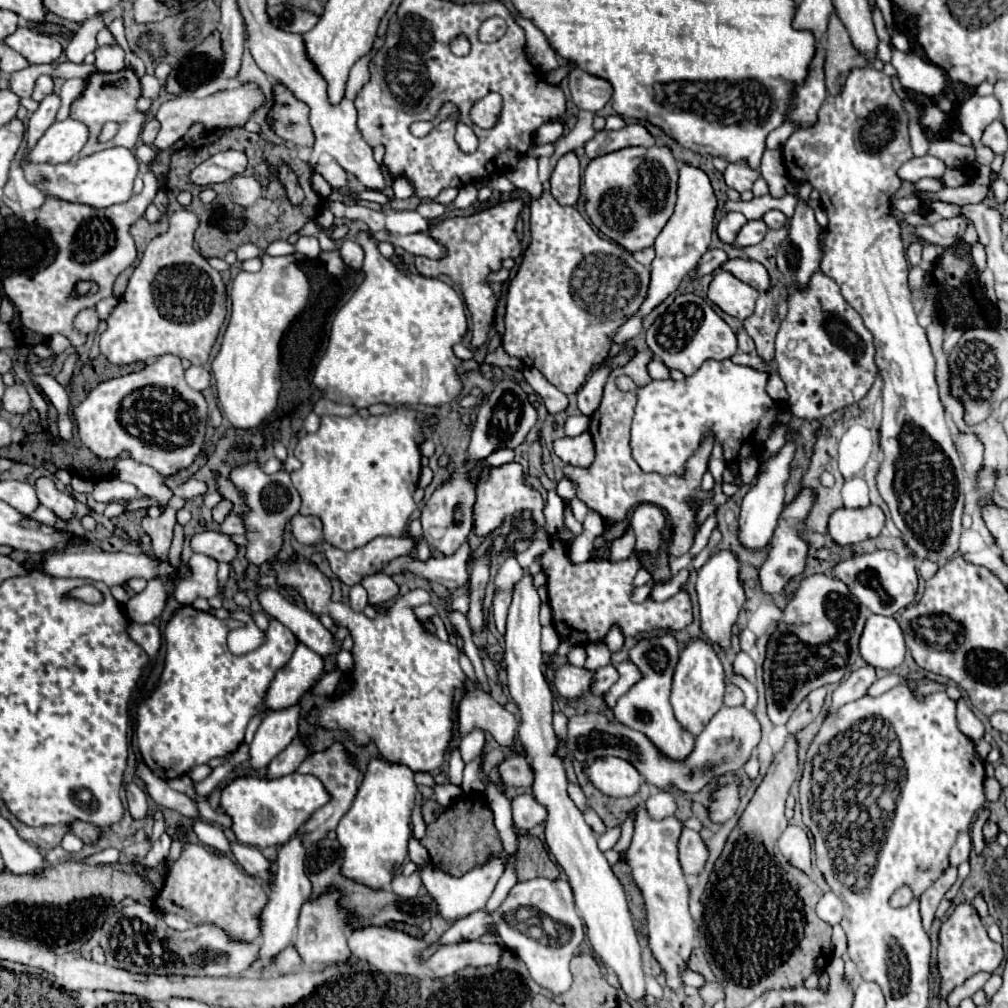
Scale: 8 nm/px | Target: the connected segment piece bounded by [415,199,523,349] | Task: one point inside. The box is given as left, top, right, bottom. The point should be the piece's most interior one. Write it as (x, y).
(476, 246)

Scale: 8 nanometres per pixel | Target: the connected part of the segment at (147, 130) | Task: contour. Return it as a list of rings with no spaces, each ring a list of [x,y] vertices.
[[[149,119],[149,121],[145,123],[143,131],[141,131],[141,141],[143,141],[145,145],[151,145],[151,143],[155,141],[157,133],[159,133],[159,121],[157,121],[157,119]]]

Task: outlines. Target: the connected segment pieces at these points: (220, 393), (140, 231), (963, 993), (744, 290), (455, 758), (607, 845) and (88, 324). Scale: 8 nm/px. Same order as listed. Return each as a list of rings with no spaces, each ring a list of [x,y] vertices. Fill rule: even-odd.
[[[263,255],[263,267],[257,273],[239,273],[231,287],[231,319],[225,329],[221,349],[213,359],[213,377],[217,387],[217,401],[223,417],[235,429],[255,429],[263,423],[263,419],[273,413],[279,399],[279,343],[287,329],[287,325],[303,311],[309,299],[309,281],[305,273],[297,267],[293,255],[285,257],[269,257]]]
[[[139,219],[133,227],[131,227],[131,235],[135,239],[135,245],[137,245],[137,251],[143,253],[145,245],[159,233],[159,225],[151,225],[147,223],[145,219]]]
[[[977,973],[973,977],[969,977],[963,985],[955,987],[949,995],[949,1005],[959,1005],[963,999],[973,996],[978,990],[982,989],[988,979],[991,977],[989,973]]]
[[[717,271],[709,283],[707,297],[727,315],[745,321],[753,313],[759,293],[747,283],[739,281],[733,273]]]
[[[453,751],[453,753],[451,753],[451,759],[449,759],[449,773],[447,773],[451,785],[461,787],[461,781],[463,781],[463,767],[465,767],[465,765],[463,765],[463,761],[461,761],[459,751]]]
[[[613,827],[613,829],[605,831],[603,835],[599,835],[599,839],[597,839],[599,849],[601,849],[601,851],[613,849],[613,845],[615,845],[615,843],[617,843],[617,839],[619,839],[619,835],[621,835],[621,829],[619,829],[619,827]]]
[[[87,307],[87,309],[83,309],[83,311],[79,311],[79,313],[75,315],[73,327],[75,327],[79,333],[83,333],[83,335],[91,335],[91,333],[97,331],[99,321],[101,321],[101,319],[99,319],[95,307]]]

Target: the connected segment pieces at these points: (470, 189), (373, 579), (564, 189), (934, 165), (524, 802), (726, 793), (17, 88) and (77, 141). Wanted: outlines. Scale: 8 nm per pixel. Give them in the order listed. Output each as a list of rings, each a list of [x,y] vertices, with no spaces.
[[[464,185],[459,189],[457,198],[452,203],[454,209],[464,209],[477,203],[478,190],[472,185]]]
[[[385,573],[369,575],[367,579],[361,581],[361,585],[365,587],[365,591],[369,595],[369,605],[373,605],[373,607],[379,607],[381,603],[393,599],[399,593],[397,583]]]
[[[567,153],[557,161],[551,175],[551,195],[559,205],[575,207],[581,187],[581,167],[575,153]]]
[[[923,155],[923,157],[913,157],[911,161],[903,163],[899,167],[899,171],[897,171],[897,177],[901,181],[907,181],[907,183],[919,181],[923,177],[937,177],[937,179],[941,179],[945,169],[947,169],[947,165],[941,159],[935,159],[931,155]]]
[[[523,793],[513,799],[513,821],[519,831],[529,831],[547,819],[545,805],[537,803],[533,793]]]
[[[729,783],[713,793],[713,803],[709,807],[709,813],[715,823],[725,823],[735,815],[737,807],[739,807],[737,783]]]
[[[31,65],[21,71],[15,71],[9,75],[9,89],[19,97],[31,97],[35,79],[41,73],[49,73],[49,69],[63,69],[63,65]]]
[[[75,119],[53,123],[37,145],[29,151],[27,161],[31,163],[67,163],[87,143],[87,127]]]

